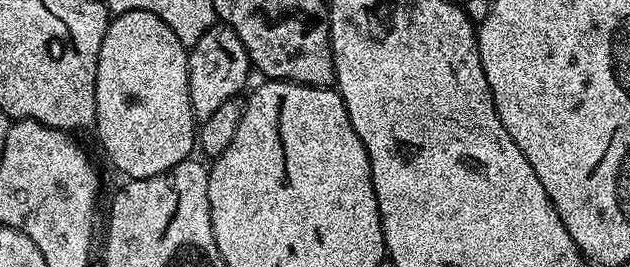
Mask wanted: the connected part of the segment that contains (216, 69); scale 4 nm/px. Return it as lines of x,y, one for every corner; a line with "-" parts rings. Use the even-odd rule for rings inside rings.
211,26
205,36
201,36
201,40
197,40
197,44
190,47
187,56
189,100
196,119
213,116
213,112
217,112
217,108
221,108
225,100
242,95
248,89
247,77
250,74
253,74
251,57
245,52
245,44
241,44
241,36
237,36
231,26

